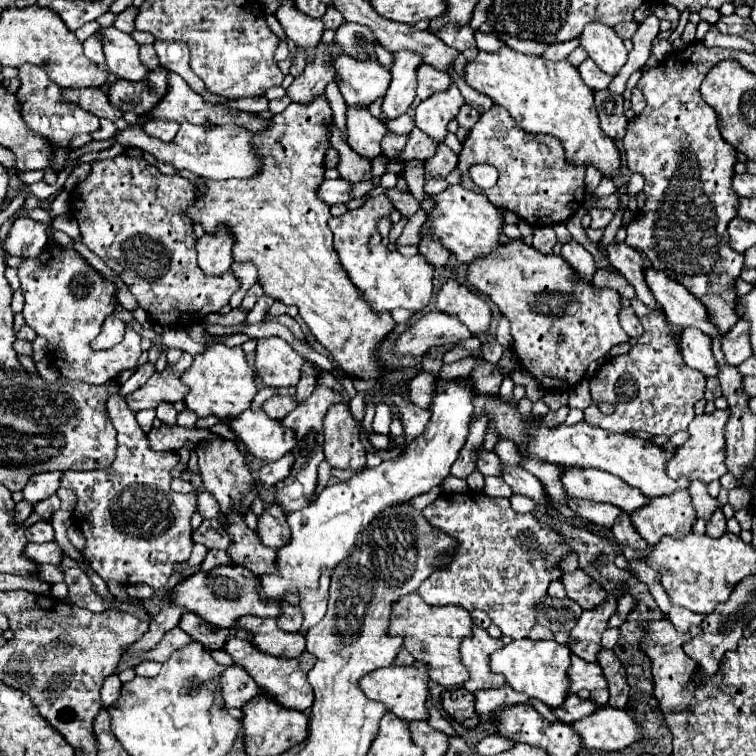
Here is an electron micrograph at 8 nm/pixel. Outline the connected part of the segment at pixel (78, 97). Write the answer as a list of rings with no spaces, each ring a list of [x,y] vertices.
[[[70,88],[70,90],[64,90],[64,98],[68,98],[70,102],[76,102],[84,110],[94,112],[98,118],[106,118],[114,122],[122,116],[122,110],[114,108],[106,92],[100,88],[76,88],[76,90]]]

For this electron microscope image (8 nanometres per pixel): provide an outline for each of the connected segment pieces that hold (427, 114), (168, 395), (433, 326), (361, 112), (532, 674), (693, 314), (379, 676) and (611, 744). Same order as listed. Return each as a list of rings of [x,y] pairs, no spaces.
[[[452,84],[450,90],[434,94],[432,98],[418,104],[414,122],[418,118],[418,128],[428,134],[436,144],[442,144],[448,134],[448,124],[458,116],[458,110],[464,106],[464,98],[460,90]]]
[[[184,352],[178,362],[168,364],[162,372],[154,372],[152,378],[140,390],[126,396],[130,410],[134,410],[134,412],[140,412],[146,408],[154,410],[160,402],[184,400],[184,394],[188,394],[188,386],[184,386],[180,382],[180,374],[190,364],[192,364],[192,356]]]
[[[432,310],[398,338],[394,352],[398,356],[424,356],[432,346],[458,344],[460,340],[466,340],[470,336],[470,330],[456,316]]]
[[[348,108],[346,118],[350,148],[368,160],[378,158],[382,154],[380,142],[388,132],[386,124],[376,120],[366,108]]]
[[[522,638],[522,640],[514,640],[512,644],[506,644],[504,648],[496,650],[490,660],[492,670],[504,674],[506,682],[516,692],[524,692],[530,698],[538,698],[548,708],[558,708],[566,700],[568,664],[570,664],[568,644],[556,644],[554,640],[530,640],[530,638]]]
[[[646,268],[644,278],[648,282],[648,288],[652,290],[656,302],[662,306],[666,318],[682,328],[698,328],[710,338],[716,336],[716,326],[708,320],[708,312],[698,298],[694,298],[684,286],[680,286],[676,280],[662,274],[662,270]]]
[[[388,666],[374,670],[372,674],[366,674],[360,680],[360,688],[364,694],[376,702],[382,702],[390,712],[394,712],[398,718],[416,722],[416,720],[428,720],[428,708],[426,708],[426,698],[430,696],[428,688],[428,666],[416,668],[402,668],[402,666]]]
[[[602,706],[592,716],[574,722],[574,730],[582,736],[584,748],[604,752],[622,750],[642,740],[642,730],[636,720],[626,710],[612,706]]]

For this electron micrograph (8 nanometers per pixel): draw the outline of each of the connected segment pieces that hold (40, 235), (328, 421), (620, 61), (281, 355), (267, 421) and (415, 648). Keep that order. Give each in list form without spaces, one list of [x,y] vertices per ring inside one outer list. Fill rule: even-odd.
[[[22,216],[12,224],[8,238],[4,242],[4,250],[10,256],[36,258],[36,254],[40,254],[40,250],[44,250],[46,244],[48,244],[46,224]]]
[[[346,402],[332,404],[324,416],[324,456],[326,462],[342,470],[366,468],[364,446],[360,442],[360,426],[350,414]]]
[[[600,22],[588,24],[580,36],[580,42],[588,56],[596,62],[596,66],[610,76],[616,76],[618,70],[626,64],[628,52],[622,40],[616,36],[612,28]]]
[[[282,338],[258,340],[256,370],[266,386],[296,386],[304,358]]]
[[[244,410],[240,414],[240,418],[230,422],[230,428],[236,430],[238,442],[246,446],[246,452],[250,456],[266,460],[266,462],[282,458],[286,452],[290,452],[296,446],[296,432],[288,430],[280,420],[268,418],[268,414],[264,414],[262,410]]]
[[[416,592],[400,598],[392,608],[392,634],[404,636],[404,648],[430,666],[430,678],[442,686],[460,686],[468,680],[468,670],[460,658],[460,642],[472,638],[474,620],[468,610],[460,606],[428,606]]]

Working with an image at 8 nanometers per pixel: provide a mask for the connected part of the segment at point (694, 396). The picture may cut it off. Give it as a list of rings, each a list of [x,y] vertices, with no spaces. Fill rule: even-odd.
[[[638,298],[632,300],[632,308],[644,324],[644,334],[642,338],[638,338],[638,342],[628,354],[616,356],[606,362],[590,380],[592,404],[584,410],[584,422],[590,422],[590,426],[600,426],[616,434],[648,432],[672,436],[680,430],[686,430],[692,422],[694,404],[704,398],[706,378],[700,372],[684,366],[680,358],[676,338],[684,330],[672,326],[664,318],[662,310],[648,310],[648,306],[644,306],[644,302],[640,302]],[[598,402],[614,404],[616,412],[604,416],[596,406]]]

